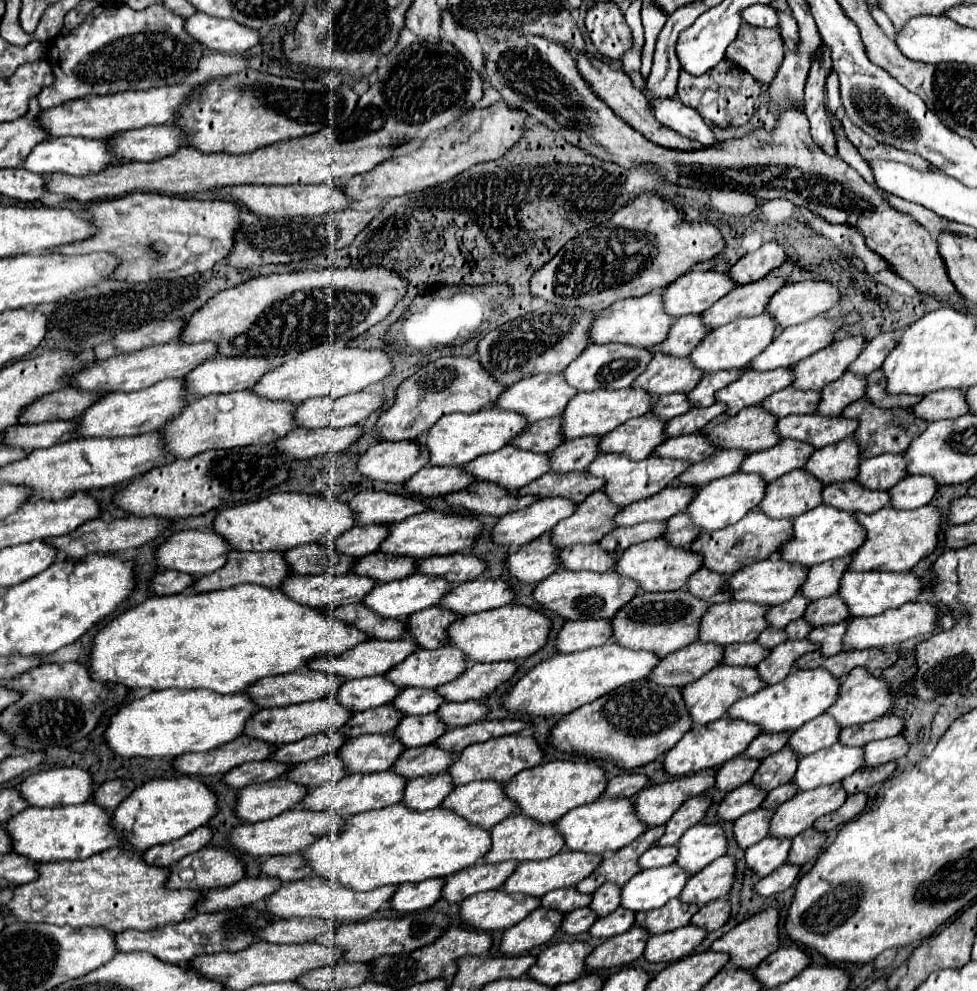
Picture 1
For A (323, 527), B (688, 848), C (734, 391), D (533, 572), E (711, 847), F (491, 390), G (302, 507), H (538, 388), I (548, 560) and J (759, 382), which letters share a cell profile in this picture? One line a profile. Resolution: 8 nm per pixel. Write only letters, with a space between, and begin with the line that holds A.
A G
B E
C J
D I
F
H

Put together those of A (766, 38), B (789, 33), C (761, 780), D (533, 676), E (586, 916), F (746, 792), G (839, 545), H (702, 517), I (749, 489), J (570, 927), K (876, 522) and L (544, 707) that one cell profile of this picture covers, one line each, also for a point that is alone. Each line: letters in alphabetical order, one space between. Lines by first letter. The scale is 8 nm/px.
A
B
C
D L
E J
F
G
H I
K

